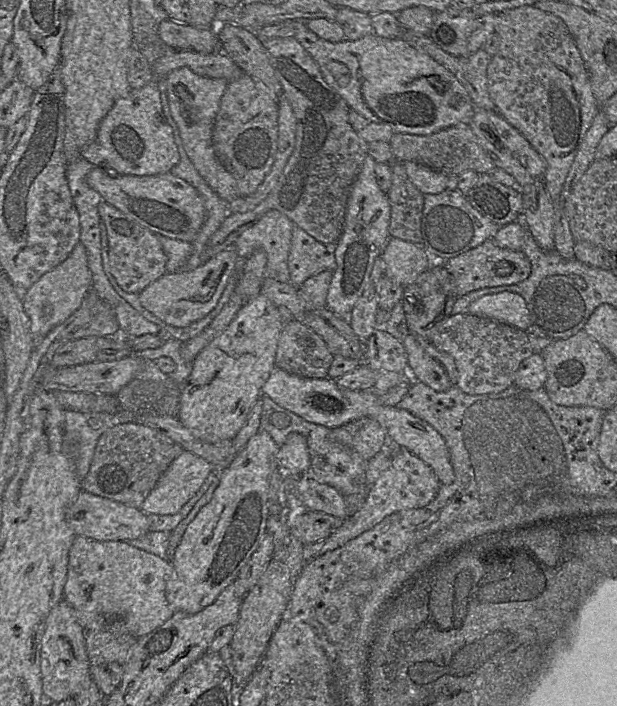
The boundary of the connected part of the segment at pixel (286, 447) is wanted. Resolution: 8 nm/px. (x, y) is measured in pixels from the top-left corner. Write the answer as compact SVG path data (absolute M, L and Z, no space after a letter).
M296 432L290 433L285 442L279 446L277 462L278 468L287 475L307 474L310 468L310 456L306 438Z

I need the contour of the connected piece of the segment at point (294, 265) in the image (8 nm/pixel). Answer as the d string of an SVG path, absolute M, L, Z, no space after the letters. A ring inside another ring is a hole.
M294 225L288 258L290 283L299 287L306 279L322 271L333 272L337 266L336 247L336 243L321 243Z

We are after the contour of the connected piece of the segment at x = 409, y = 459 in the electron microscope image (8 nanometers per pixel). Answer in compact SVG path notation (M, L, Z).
M400 449L393 457L391 466L368 488L365 501L360 509L355 514L348 516L339 529L326 539L304 546L302 556L305 564L329 551L342 547L348 541L373 528L388 515L426 506L435 498L439 487L440 483L436 475L425 462L409 451Z

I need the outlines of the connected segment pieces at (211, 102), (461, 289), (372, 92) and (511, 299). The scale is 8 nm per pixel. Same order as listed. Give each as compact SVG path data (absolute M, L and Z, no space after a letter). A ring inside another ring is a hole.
M188 67L177 68L166 77L171 115L178 126L186 154L207 184L223 201L230 203L240 197L237 182L218 159L213 145L214 123L227 85L223 78L204 77Z
M494 238L487 239L477 247L446 260L442 265L449 273L444 290L448 295L455 298L482 288L518 284L526 280L531 273L530 261L522 251L512 251L502 248L497 245ZM502 261L508 261L514 264L515 270L512 274L508 276L499 276L497 274L499 263Z
M302 28L294 38L317 63L325 82L347 103L367 120L388 126L393 134L406 133L426 136L458 124L469 123L475 106L463 85L442 65L421 53L401 36L382 38L374 33L355 41L329 42L307 28Z
M510 291L482 296L470 304L469 312L470 315L489 317L525 332L533 324L524 298Z

